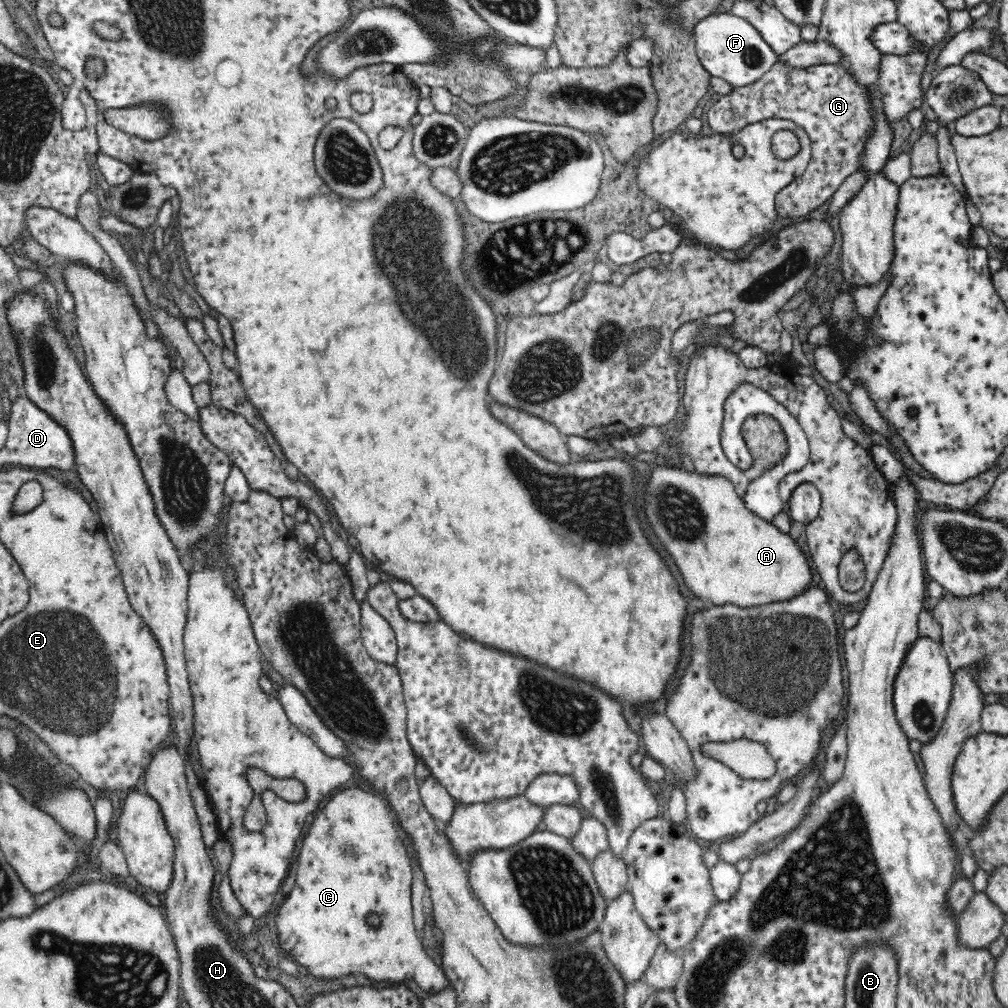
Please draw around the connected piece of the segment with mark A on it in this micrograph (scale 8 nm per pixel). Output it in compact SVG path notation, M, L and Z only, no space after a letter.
M652 466L650 474L646 478L646 494L642 494L642 510L646 514L646 520L652 528L652 534L662 542L664 550L672 556L678 572L682 574L684 582L693 594L700 596L709 606L724 606L727 604L734 604L738 607L758 606L761 604L768 604L769 602L776 602L779 600L788 600L800 594L804 589L811 587L812 584L812 568L810 561L806 559L804 552L800 549L794 539L789 534L780 532L772 523L764 520L754 514L748 507L745 506L743 497L741 497L734 488L734 485L726 477L720 475L706 475L696 471L688 472L684 467L670 466Z

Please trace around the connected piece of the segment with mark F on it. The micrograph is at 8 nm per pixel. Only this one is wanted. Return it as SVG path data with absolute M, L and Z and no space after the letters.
M717 11L696 22L692 28L695 49L701 65L716 78L728 81L733 87L748 86L762 78L777 62L772 47L750 22L732 13Z

